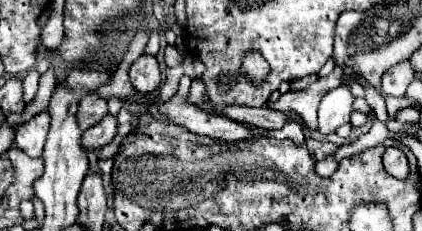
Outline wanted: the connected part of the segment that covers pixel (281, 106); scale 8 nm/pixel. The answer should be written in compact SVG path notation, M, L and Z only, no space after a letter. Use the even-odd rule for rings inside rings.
M335 68L327 78L319 78L317 82L313 82L311 86L307 86L303 90L287 92L277 102L269 100L265 106L271 110L295 110L297 114L301 114L301 118L309 130L317 130L317 106L319 106L323 94L337 88L339 84L343 84L343 70Z

